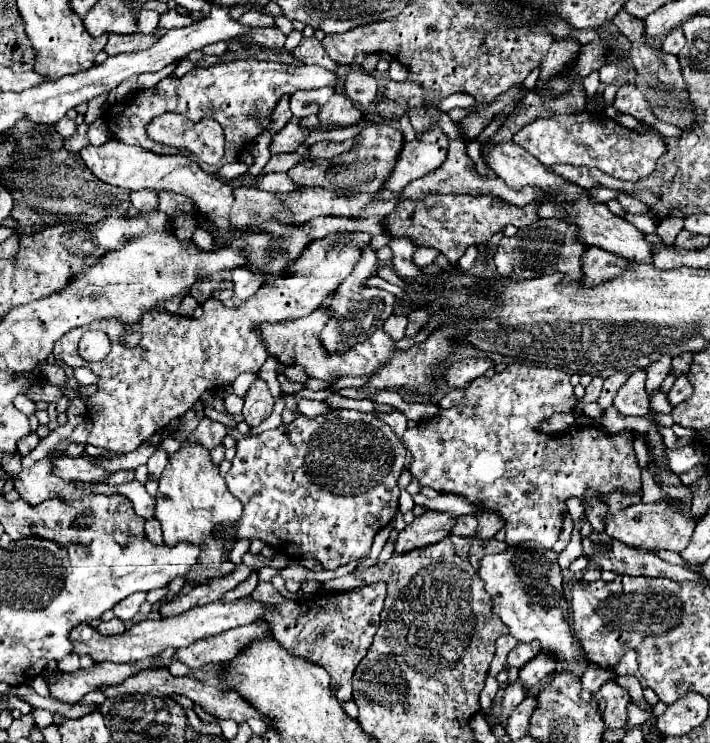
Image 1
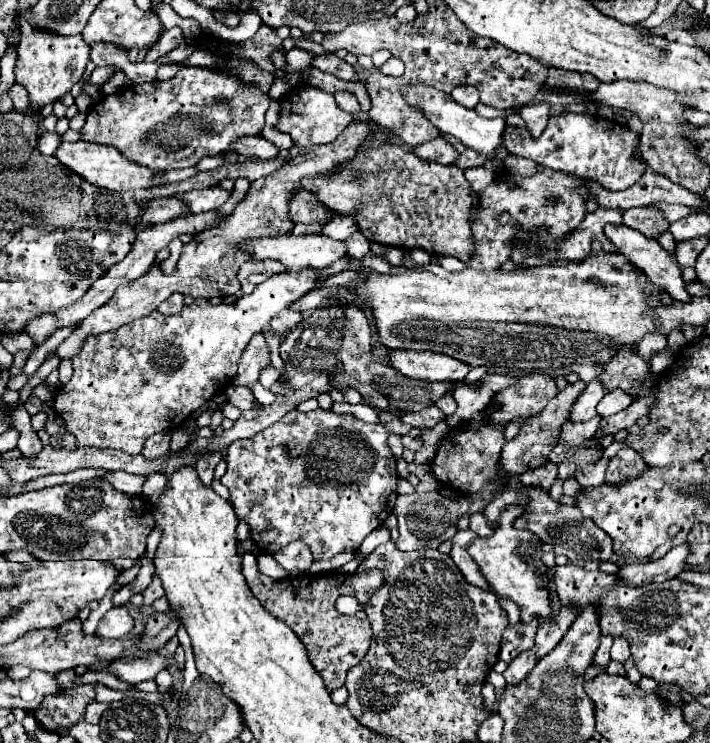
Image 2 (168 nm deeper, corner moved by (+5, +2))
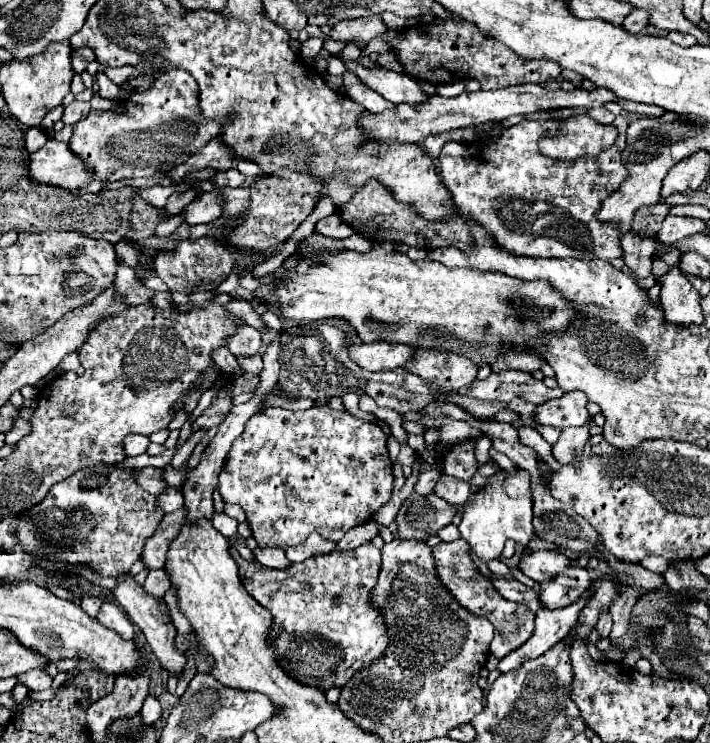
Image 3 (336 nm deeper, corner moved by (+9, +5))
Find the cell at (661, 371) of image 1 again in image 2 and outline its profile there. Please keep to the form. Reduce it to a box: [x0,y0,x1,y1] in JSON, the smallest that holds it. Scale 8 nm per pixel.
[638,334,666,362]

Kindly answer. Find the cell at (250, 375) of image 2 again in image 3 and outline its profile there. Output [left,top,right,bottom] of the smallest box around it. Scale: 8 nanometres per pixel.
[228,325,262,357]

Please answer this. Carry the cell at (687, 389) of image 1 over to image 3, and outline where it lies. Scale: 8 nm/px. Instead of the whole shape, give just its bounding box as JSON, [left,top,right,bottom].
[552,423,590,465]

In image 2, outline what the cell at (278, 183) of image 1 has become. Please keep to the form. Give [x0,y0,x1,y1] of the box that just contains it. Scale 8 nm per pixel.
[290,192,334,224]

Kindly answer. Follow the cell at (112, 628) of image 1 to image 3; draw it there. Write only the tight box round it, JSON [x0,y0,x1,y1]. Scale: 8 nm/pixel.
[96,601,134,639]

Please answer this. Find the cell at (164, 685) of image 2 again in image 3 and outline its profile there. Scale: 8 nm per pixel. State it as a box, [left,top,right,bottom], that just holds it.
[142,695,162,723]

